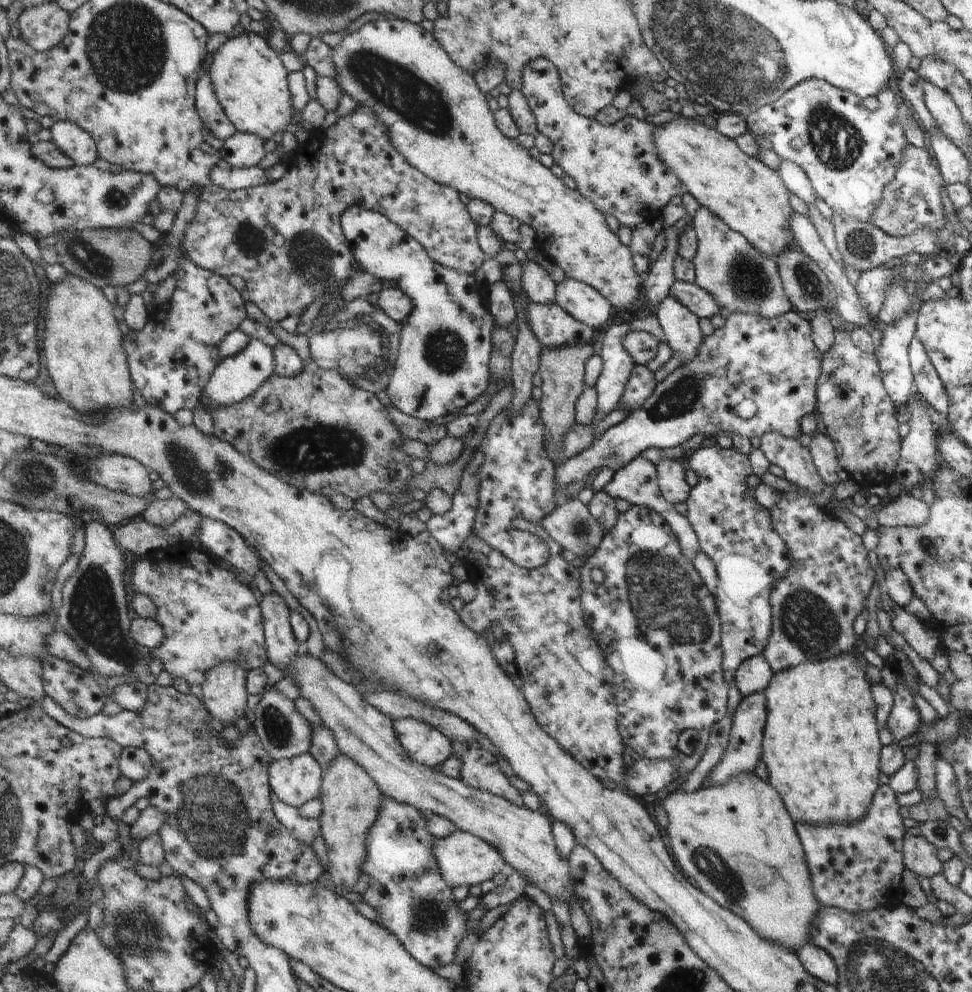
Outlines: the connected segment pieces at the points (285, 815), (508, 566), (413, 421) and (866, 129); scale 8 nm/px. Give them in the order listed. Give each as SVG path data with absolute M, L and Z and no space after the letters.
M275 793L272 794L272 803L276 817L298 841L312 846L317 836L322 834L319 818L303 818L297 807L283 802Z
M517 517L515 527L520 531L529 531L542 538L550 548L547 564L538 569L526 569L514 563L500 550L486 543L471 528L467 538L462 542L455 556L465 567L467 580L476 588L475 598L464 605L460 617L464 623L476 633L485 634L493 622L500 624L503 634L515 651L515 662L518 674L524 687L524 695L532 708L533 716L539 721L549 736L552 736L575 760L588 768L600 780L612 780L625 786L628 766L623 760L625 748L623 737L619 732L617 702L615 702L615 676L609 666L605 652L598 642L593 644L593 630L585 626L589 622L590 614L584 611L581 602L581 565L590 559L597 549L593 547L585 551L575 562L567 562L563 558L564 548L539 524Z
M393 404L385 405L403 436L409 439L418 440L425 443L428 447L433 447L448 435L446 425L438 425L423 419L410 417L401 412Z
M812 77L808 80L799 82L799 84L793 86L792 88L789 88L789 90L783 92L774 102L768 103L767 105L761 105L757 109L754 109L753 112L749 112L748 115L743 117L743 120L745 122L745 126L747 126L747 130L755 137L760 136L761 138L765 138L765 140L769 141L769 144L771 144L770 150L776 154L777 158L779 158L781 162L783 162L783 160L791 162L791 164L795 165L807 176L815 195L819 196L819 198L827 204L832 212L843 214L843 216L849 216L851 220L857 220L857 222L865 222L865 224L869 224L869 220L871 220L871 216L873 216L873 210L879 206L881 192L883 192L885 184L889 184L889 182L895 178L895 172L899 170L899 164L903 162L903 150L905 150L905 146L910 145L903 134L903 130L897 119L897 109L900 99L896 90L893 86L885 86L885 88L881 88L881 92L879 92L875 98L878 102L878 107L876 110L870 112L867 108L865 108L865 106L863 106L863 100L861 100L861 98L857 98L853 92L834 88L833 86L827 84L827 82Z

